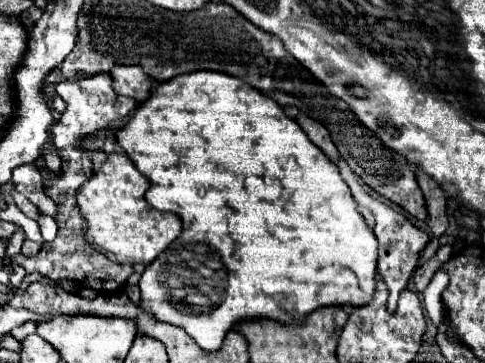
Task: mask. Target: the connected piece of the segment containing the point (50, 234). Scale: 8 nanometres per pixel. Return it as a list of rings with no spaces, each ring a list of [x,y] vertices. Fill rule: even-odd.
[[[42,215],[42,217],[40,217],[40,221],[38,221],[38,225],[40,225],[42,237],[44,237],[44,241],[46,241],[46,243],[50,243],[50,241],[54,241],[54,239],[56,239],[58,227],[56,227],[56,221],[54,221],[52,217]]]

